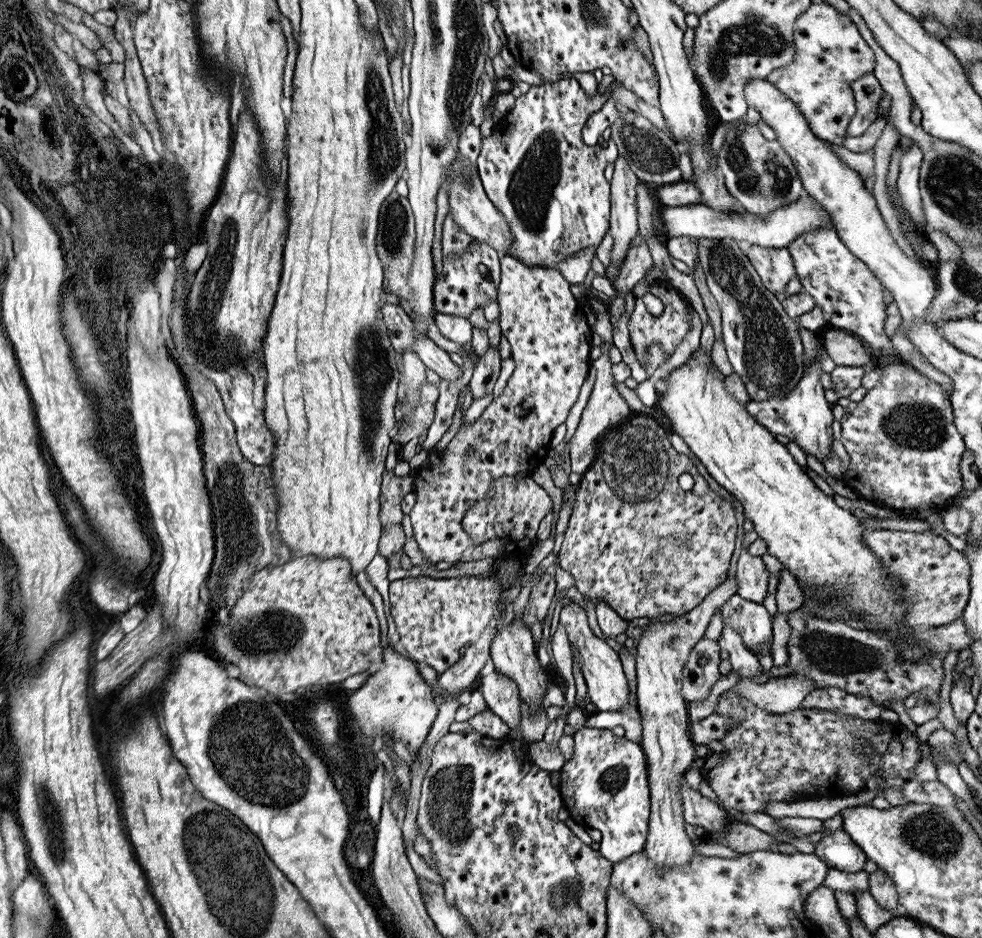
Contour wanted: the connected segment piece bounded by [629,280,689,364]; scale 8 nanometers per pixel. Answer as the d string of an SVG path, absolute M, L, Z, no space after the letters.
M661 280L661 284L655 284L655 286L649 286L649 294L657 296L661 302L663 302L663 314L661 316L651 316L643 304L643 298L637 298L635 300L635 308L631 312L631 318L629 318L629 340L633 344L633 350L635 350L635 356L637 360L643 364L643 354L647 352L647 348L655 342L659 342L665 350L667 350L667 356L673 354L675 346L679 344L679 340L687 334L689 330L689 306L687 302L677 294L677 290L667 282L667 280Z

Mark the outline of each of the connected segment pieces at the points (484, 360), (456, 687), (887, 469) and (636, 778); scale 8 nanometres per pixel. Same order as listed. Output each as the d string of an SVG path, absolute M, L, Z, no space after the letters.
M491 346L483 356L479 356L477 366L473 370L473 376L469 382L469 390L471 390L473 398L481 398L485 394L491 394L491 388L495 386L499 370L501 370L499 346Z
M413 576L413 578L401 578L401 580L393 580L389 584L389 622L395 626L395 630L399 632L401 636L401 644L403 648L407 650L405 656L407 658L413 658L415 662L423 662L427 666L431 666L433 670L437 670L441 676L437 678L437 690L435 690L435 698L439 700L447 700L447 698L461 698L461 694L465 690L469 690L473 684L477 684L479 680L479 672L483 670L485 662L491 660L491 640L493 636L497 634L497 626L501 624L501 610L503 606L497 606L499 604L499 594L501 594L501 586L495 582L495 580L487 580L487 578L479 578L479 576L461 576L461 578L427 578L427 576Z
M905 362L901 364L891 364L891 366L885 366L881 370L881 382L877 386L873 386L871 390L867 390L867 394L863 396L863 400L851 400L849 406L845 406L845 414L843 418L839 420L841 422L841 438L839 442L845 446L847 454L849 454L849 464L847 468L841 472L841 480L845 482L845 486L849 486L859 498L865 498L865 500L873 500L873 502L879 502L879 504L885 504L885 506L891 506L895 510L911 510L913 506L921 506L921 504L935 504L935 506L941 506L941 508L947 508L955 496L961 492L961 474L959 474L959 462L961 462L961 456L965 452L965 442L963 438L957 434L955 426L953 426L953 406L951 406L951 400L949 400L949 394L945 390L941 390L939 384L927 380L925 376L921 376L919 372L915 372L911 366L907 366Z
M583 728L575 732L573 756L561 768L557 788L561 788L561 800L569 810L569 818L601 832L601 842L595 846L601 856L617 864L645 850L651 800L647 756L641 744L615 736L607 728Z

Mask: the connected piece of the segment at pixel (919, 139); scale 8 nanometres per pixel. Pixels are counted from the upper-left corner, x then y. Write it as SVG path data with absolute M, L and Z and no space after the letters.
M849 6L849 16L851 16L851 20L857 24L857 28L861 28L861 36L865 36L865 42L869 44L869 48L873 50L873 54L875 54L875 68L873 68L873 74L875 74L875 78L879 80L879 84L881 84L881 88L883 88L883 92L891 98L891 106L889 106L889 114L887 114L887 118L889 118L889 122L893 124L893 128L897 130L897 134L903 138L903 136L907 136L907 138L911 138L913 140L913 144L915 146L919 146L921 148L921 152L925 154L925 152L931 152L933 150L933 146L935 146L935 138L929 134L929 132L925 132L921 126L917 128L915 124L911 124L911 96L909 96L909 92L907 92L907 86L905 86L905 82L903 82L903 78L901 78L901 68L899 68L899 64L877 44L877 40L875 40L875 36L873 36L873 32L867 28L867 24L865 24L865 20L861 18L861 14L853 8L853 6Z

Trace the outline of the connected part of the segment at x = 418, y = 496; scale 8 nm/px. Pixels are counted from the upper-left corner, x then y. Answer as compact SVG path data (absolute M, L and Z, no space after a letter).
M515 254L501 256L501 276L497 288L497 304L499 304L499 326L501 336L507 338L511 346L511 358L515 362L515 370L509 376L503 392L483 410L483 414L469 424L469 436L479 438L463 438L463 432L457 432L451 442L443 450L431 450L427 462L413 470L413 494L415 506L411 508L411 528L415 534L415 542L429 564L449 562L459 564L465 548L471 548L469 534L463 532L461 518L463 514L475 506L481 498L493 498L487 492L493 486L493 480L499 476L529 476L531 468L537 468L547 452L553 430L565 422L569 408L577 400L579 388L589 374L589 340L591 330L587 324L587 308L585 300L575 300L571 294L571 284L559 270L535 268L527 262L519 262Z

